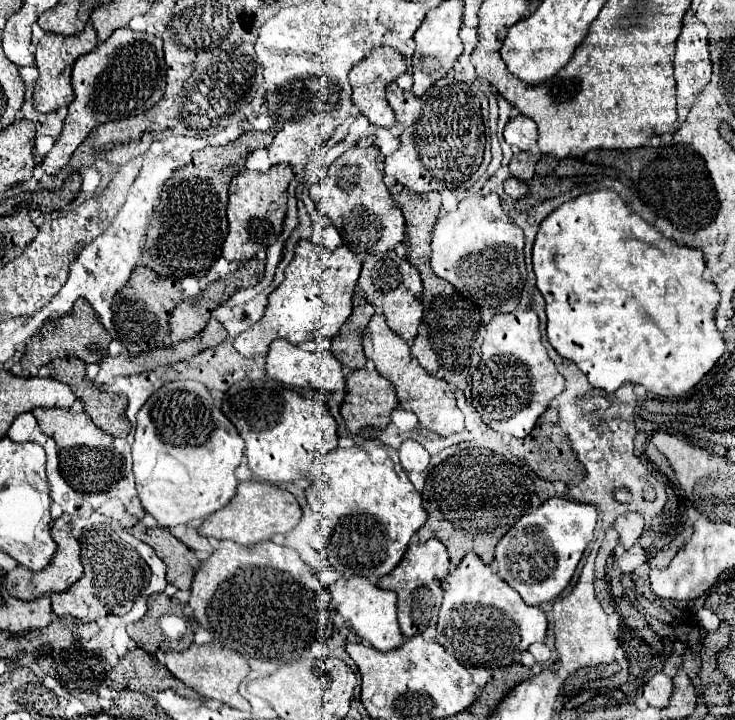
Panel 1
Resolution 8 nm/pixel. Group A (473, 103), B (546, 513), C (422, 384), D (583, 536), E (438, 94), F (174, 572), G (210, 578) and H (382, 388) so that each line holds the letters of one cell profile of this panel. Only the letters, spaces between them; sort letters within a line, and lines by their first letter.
A E
B D
C
F
G
H

